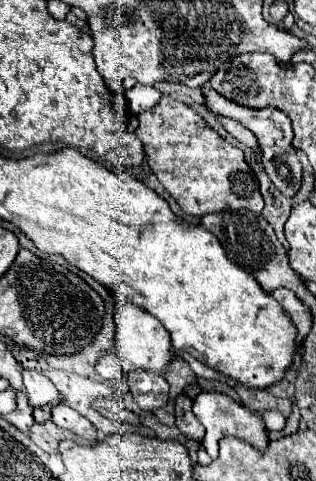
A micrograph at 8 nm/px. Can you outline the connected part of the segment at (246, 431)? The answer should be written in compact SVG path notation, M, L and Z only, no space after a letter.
M210 391L210 393L200 393L196 399L194 399L194 407L192 407L196 419L206 427L206 435L202 439L202 445L206 449L206 453L216 459L218 457L218 441L226 435L230 437L238 437L242 441L246 441L248 445L252 445L256 451L266 451L268 449L268 427L262 419L262 415L258 411L252 411L244 405L240 405L238 401L222 395L222 393L216 393L216 391Z

